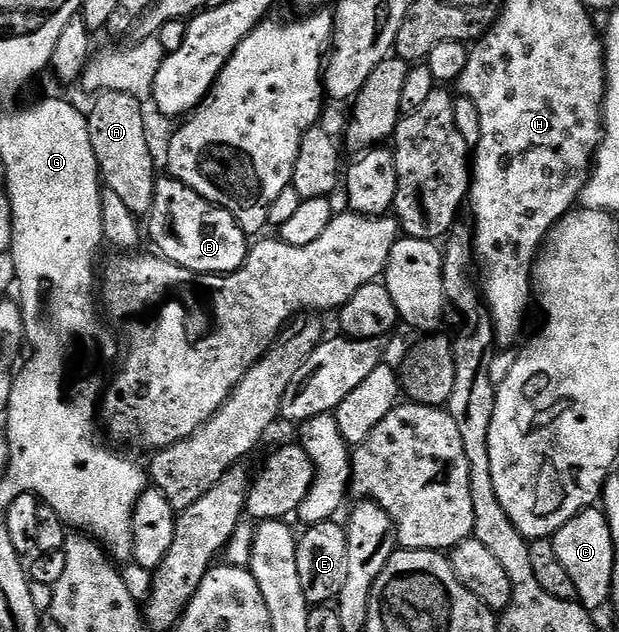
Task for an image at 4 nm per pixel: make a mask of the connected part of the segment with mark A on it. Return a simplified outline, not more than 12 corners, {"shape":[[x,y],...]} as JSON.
{"shape":[[104,91],[88,111],[105,190],[149,216],[154,155],[143,104]]}

